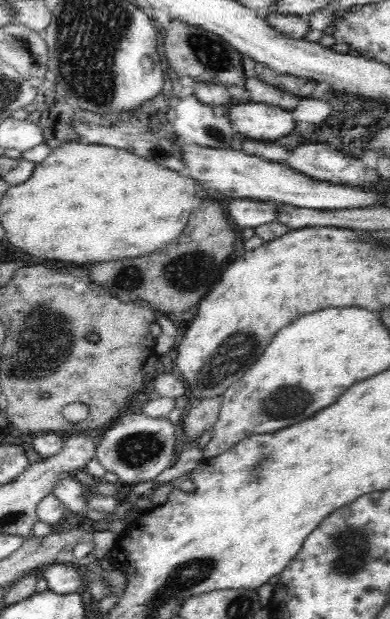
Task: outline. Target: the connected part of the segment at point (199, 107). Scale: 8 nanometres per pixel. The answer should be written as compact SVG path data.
M194 95L173 103L167 118L182 141L206 148L232 149L236 131L226 115L215 116L211 106L198 101Z

